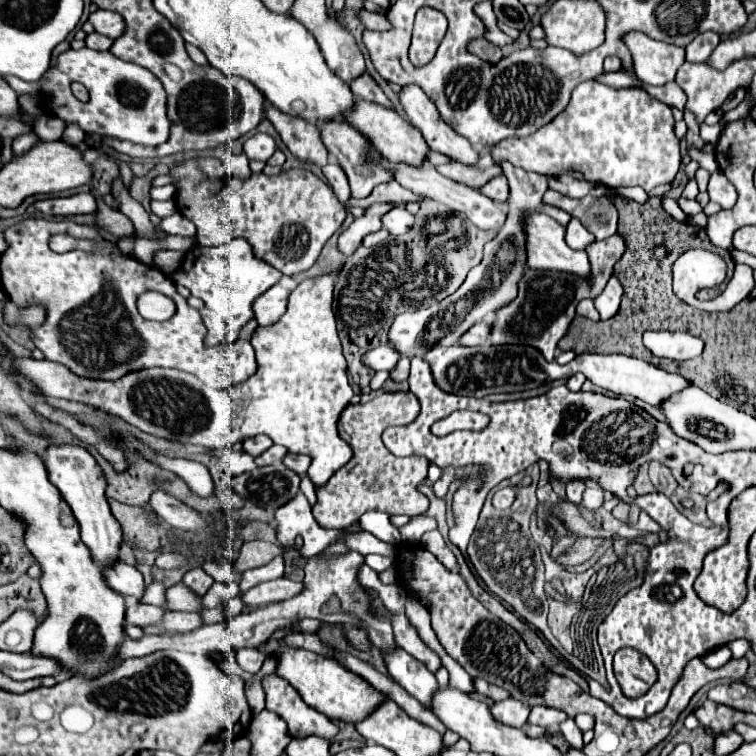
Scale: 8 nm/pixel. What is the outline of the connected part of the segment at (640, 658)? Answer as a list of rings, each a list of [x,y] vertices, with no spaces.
[[[620,649],[614,655],[614,675],[630,699],[644,695],[658,679],[650,659],[636,649]]]

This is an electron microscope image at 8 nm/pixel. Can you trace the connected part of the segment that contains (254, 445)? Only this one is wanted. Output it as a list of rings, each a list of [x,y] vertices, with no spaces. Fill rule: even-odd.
[[[258,435],[258,437],[246,439],[242,445],[244,445],[244,451],[246,451],[246,453],[250,453],[252,457],[258,457],[258,455],[262,455],[266,449],[270,449],[274,443],[270,441],[270,437]]]

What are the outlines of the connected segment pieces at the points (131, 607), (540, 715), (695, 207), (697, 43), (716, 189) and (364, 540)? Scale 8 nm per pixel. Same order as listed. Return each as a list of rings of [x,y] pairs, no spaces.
[[[126,597],[126,621],[128,623],[136,627],[144,627],[150,623],[160,623],[162,615],[164,611],[160,607],[144,605],[144,603],[138,603],[134,597]]]
[[[532,707],[530,711],[530,725],[540,725],[540,727],[548,727],[554,729],[558,727],[562,721],[566,721],[568,715],[562,713],[560,709],[550,709],[550,707]]]
[[[678,199],[678,205],[682,207],[682,211],[688,215],[688,217],[692,217],[692,215],[696,215],[696,213],[700,213],[702,211],[702,207],[700,207],[700,203],[696,201],[696,199]]]
[[[702,33],[698,35],[688,47],[686,47],[686,61],[688,63],[704,63],[714,47],[720,43],[720,35],[718,33]]]
[[[722,171],[712,173],[710,183],[708,183],[708,193],[710,193],[710,201],[720,203],[722,209],[730,209],[738,199],[734,185],[726,179],[726,175]]]
[[[362,531],[360,537],[358,533],[352,533],[350,537],[344,537],[346,539],[346,545],[352,549],[352,551],[358,551],[362,555],[368,555],[368,553],[378,553],[378,555],[394,555],[394,547],[376,539],[372,533],[368,531]]]

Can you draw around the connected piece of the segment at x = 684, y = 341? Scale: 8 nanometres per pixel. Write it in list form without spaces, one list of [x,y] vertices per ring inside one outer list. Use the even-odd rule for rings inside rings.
[[[646,331],[642,341],[644,347],[650,349],[656,357],[666,357],[674,361],[694,359],[704,349],[701,339],[679,331]]]

